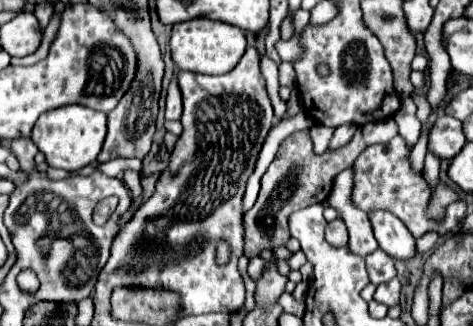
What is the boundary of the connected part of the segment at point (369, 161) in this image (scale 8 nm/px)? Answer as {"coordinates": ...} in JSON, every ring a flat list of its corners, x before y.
{"coordinates":[[400,136,392,138,388,144,378,144,366,148,354,162,354,190,352,190,352,202,364,212,372,212,376,208,390,210,394,216,398,216,414,238,420,238,424,232,432,228,428,218,428,198,430,188,426,180,412,172,408,162,408,148]]}

